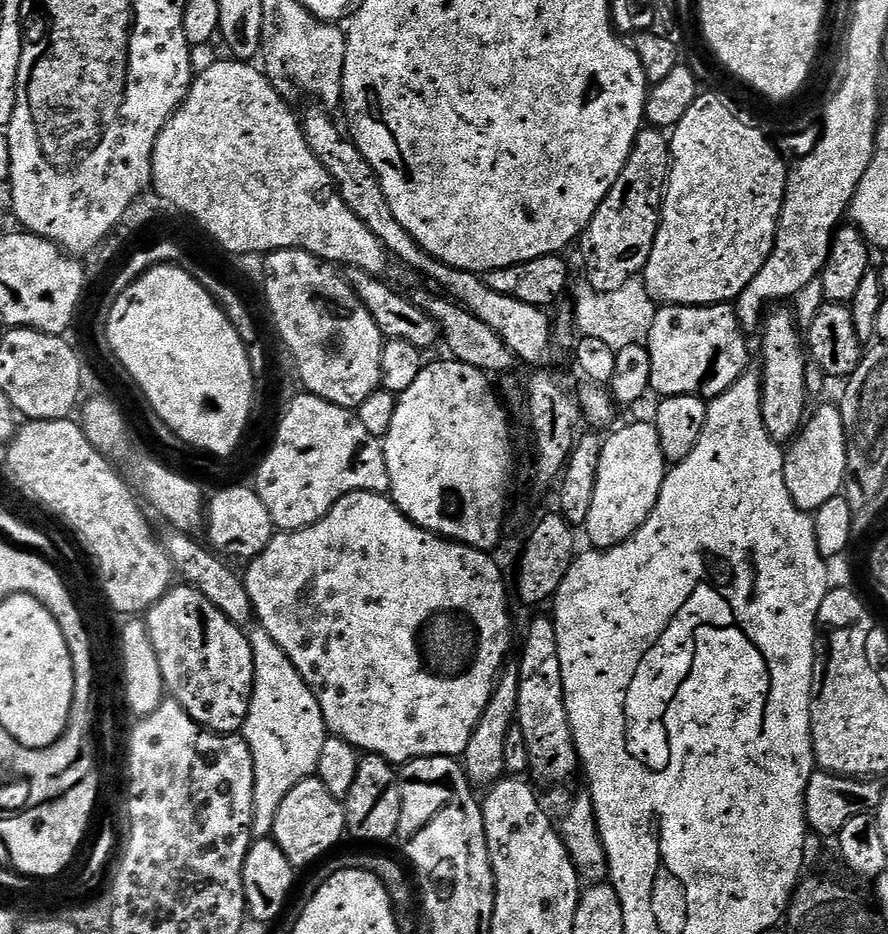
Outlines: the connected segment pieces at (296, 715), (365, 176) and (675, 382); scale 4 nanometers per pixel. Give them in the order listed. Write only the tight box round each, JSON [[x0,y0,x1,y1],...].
[[242,627,330,838],[301,106,552,368],[647,303,749,402]]

